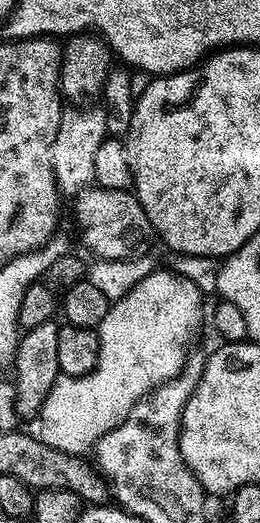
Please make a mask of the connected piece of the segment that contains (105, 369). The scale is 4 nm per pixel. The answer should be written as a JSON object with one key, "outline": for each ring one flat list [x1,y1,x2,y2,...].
{"outline":[[157,268,146,275,125,297,113,300,108,307,106,319,99,327,100,358,94,368,81,377,56,378,50,395,40,412,38,436,50,447,77,455,95,450,96,445,106,434,114,431,130,415,132,408,151,393,158,385,165,385,174,379,188,360,192,336,200,329,200,289,188,277,180,273,167,273]]}

